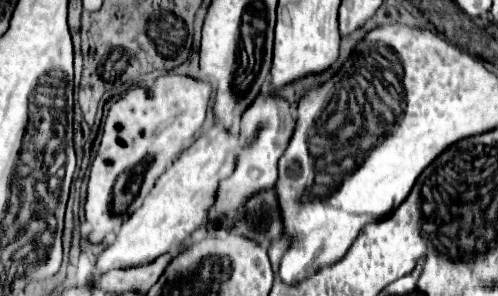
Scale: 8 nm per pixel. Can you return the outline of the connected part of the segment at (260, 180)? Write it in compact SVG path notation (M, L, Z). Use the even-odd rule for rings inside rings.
M260 92L260 96L254 100L254 104L242 114L240 130L244 132L250 124L258 124L260 130L256 134L256 140L250 144L250 148L238 158L234 174L228 180L220 182L216 204L208 212L208 218L216 220L216 222L226 220L226 216L232 218L236 208L240 204L244 204L244 200L248 196L252 196L260 190L272 188L276 184L276 180L278 180L278 158L284 154L284 150L292 138L292 132L296 128L296 118L292 116L292 108L284 98L278 98L272 92ZM222 214L226 214L226 216L222 216Z

